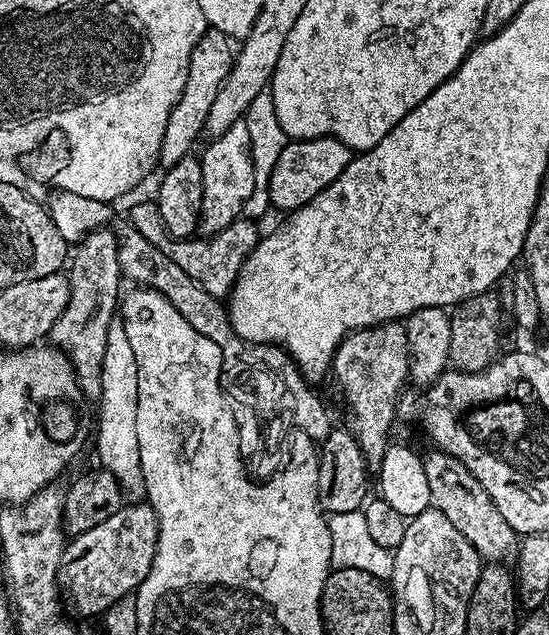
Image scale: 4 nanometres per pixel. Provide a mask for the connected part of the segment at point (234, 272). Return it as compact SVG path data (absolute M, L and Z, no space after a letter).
M153 201L138 202L130 210L129 225L144 236L151 244L156 244L160 252L172 256L188 276L192 276L204 288L204 292L212 292L212 296L225 299L229 295L230 289L238 278L238 272L242 267L243 260L250 255L254 245L260 237L255 223L245 216L239 216L235 222L228 224L219 234L209 236L191 236L189 238L172 238L166 233L164 224L158 215L157 205Z

